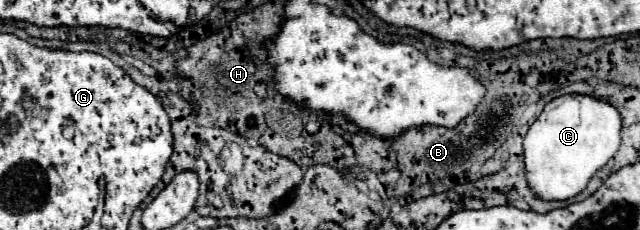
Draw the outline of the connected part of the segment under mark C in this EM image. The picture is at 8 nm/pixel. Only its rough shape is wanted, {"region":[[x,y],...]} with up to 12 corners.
{"region":[[552,99],[524,137],[528,185],[578,195],[618,151],[622,115]]}

